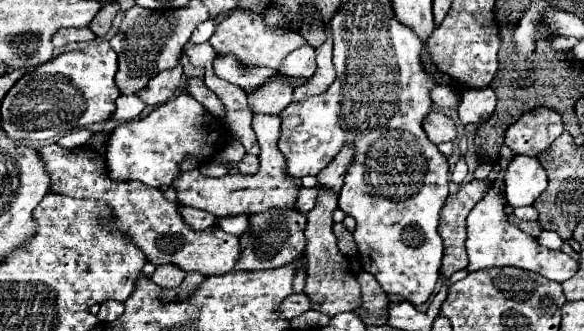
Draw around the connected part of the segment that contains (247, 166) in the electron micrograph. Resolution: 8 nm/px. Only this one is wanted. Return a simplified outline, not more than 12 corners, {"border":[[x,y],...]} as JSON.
{"border":[[244,155],[238,163],[238,171],[254,175],[260,163],[254,155]]}

